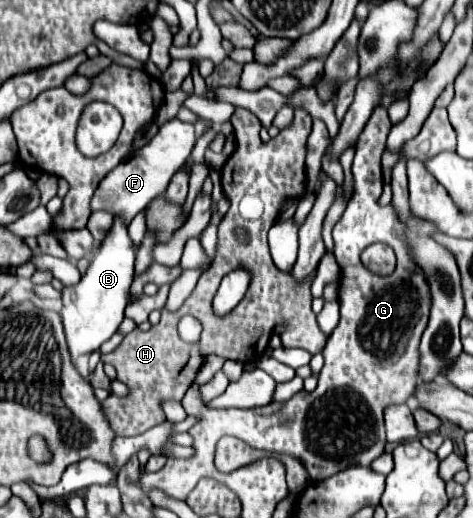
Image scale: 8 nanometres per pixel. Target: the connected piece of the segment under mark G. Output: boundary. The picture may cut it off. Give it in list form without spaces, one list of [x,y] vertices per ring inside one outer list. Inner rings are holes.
[[[379,105],[371,119],[367,121],[367,127],[357,139],[355,147],[355,159],[353,159],[353,197],[347,205],[347,211],[335,225],[335,257],[337,263],[343,269],[343,279],[339,285],[339,305],[341,305],[341,321],[333,329],[333,333],[327,339],[327,345],[323,349],[325,365],[319,373],[319,385],[313,393],[299,391],[295,397],[283,403],[279,411],[273,415],[261,415],[261,409],[213,409],[207,407],[207,403],[201,397],[199,385],[193,385],[185,397],[183,397],[183,409],[187,415],[195,415],[197,423],[189,429],[189,435],[193,437],[195,455],[191,459],[167,459],[167,465],[157,473],[145,473],[141,477],[141,489],[147,493],[151,487],[163,489],[167,495],[185,499],[197,485],[201,477],[211,477],[227,487],[231,487],[235,493],[239,493],[237,485],[237,471],[233,473],[221,473],[217,471],[213,463],[215,445],[223,435],[233,435],[237,439],[243,439],[253,449],[263,449],[279,455],[291,455],[293,459],[301,461],[301,465],[307,469],[313,481],[323,481],[347,467],[355,465],[369,465],[373,459],[377,459],[385,449],[385,429],[383,429],[383,409],[391,403],[405,403],[413,393],[417,385],[417,367],[419,367],[419,355],[417,349],[409,349],[409,339],[413,337],[413,329],[419,323],[423,311],[431,309],[431,289],[427,283],[427,277],[423,269],[413,261],[411,249],[405,235],[405,223],[399,219],[395,207],[379,205],[379,195],[383,193],[383,173],[381,173],[381,153],[385,149],[385,139],[391,129],[391,121],[387,117],[387,111]],[[375,241],[389,243],[397,253],[397,267],[391,275],[377,275],[369,271],[361,261],[359,255],[365,247],[369,247]]]

